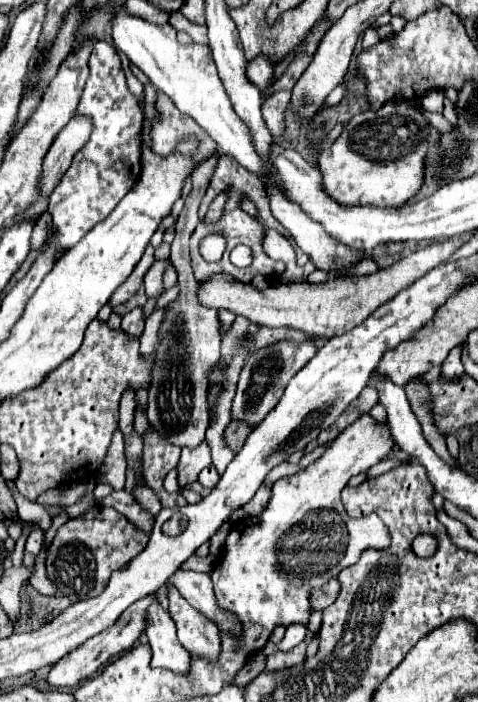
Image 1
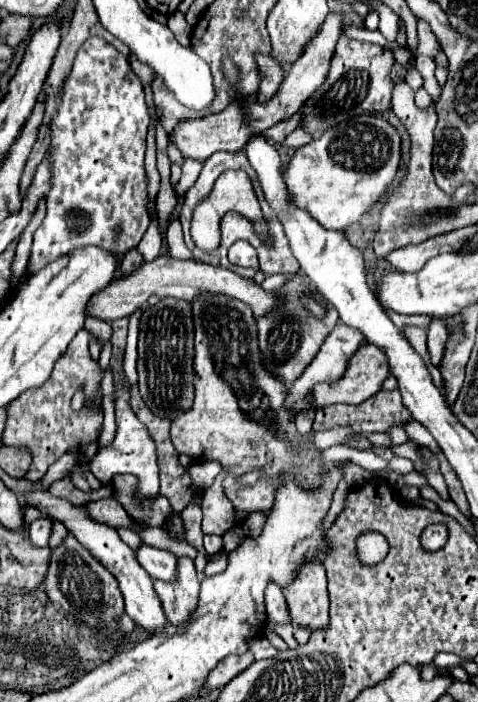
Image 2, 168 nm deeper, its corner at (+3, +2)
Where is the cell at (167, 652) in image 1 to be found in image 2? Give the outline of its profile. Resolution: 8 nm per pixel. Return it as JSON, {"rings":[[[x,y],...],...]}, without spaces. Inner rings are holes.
{"rings":[[[41,488],[41,490],[33,490],[33,492],[25,492],[25,504],[27,506],[35,506],[41,514],[61,522],[67,526],[67,530],[115,576],[119,588],[121,588],[121,594],[123,594],[123,600],[125,600],[125,612],[129,614],[129,618],[139,624],[143,630],[147,632],[159,632],[163,630],[163,624],[165,624],[165,614],[163,614],[163,608],[161,608],[161,602],[153,590],[153,580],[151,576],[139,566],[137,558],[135,558],[135,552],[119,538],[117,530],[91,518],[91,514],[87,512],[85,506],[75,506],[71,504],[69,500],[65,498],[57,498],[53,496],[49,490]]]}

